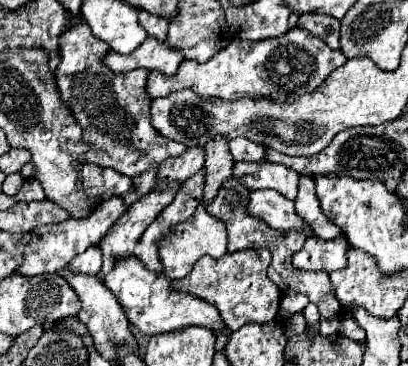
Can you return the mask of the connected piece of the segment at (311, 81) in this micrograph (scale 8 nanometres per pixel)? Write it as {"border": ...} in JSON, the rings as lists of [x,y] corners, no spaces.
{"border":[[[292,28],[280,38],[268,38],[258,42],[232,40],[228,48],[224,48],[204,64],[184,60],[174,76],[166,76],[154,70],[148,78],[146,92],[150,98],[162,98],[170,96],[176,90],[190,88],[202,98],[240,100],[244,96],[250,96],[250,98],[270,98],[278,102],[280,100],[294,102],[302,94],[316,90],[326,80],[326,76],[344,62],[346,56],[340,50],[328,48],[320,38],[312,36],[302,28]]]}

